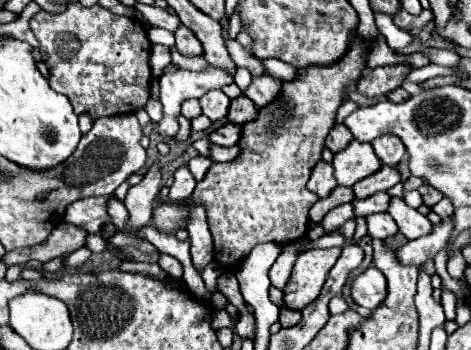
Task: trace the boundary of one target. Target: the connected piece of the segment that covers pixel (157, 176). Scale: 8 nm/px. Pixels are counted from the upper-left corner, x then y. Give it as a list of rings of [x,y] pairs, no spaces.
[[[156,161],[154,165],[150,165],[150,169],[142,177],[142,181],[138,185],[130,187],[130,191],[124,199],[124,205],[130,213],[130,221],[128,221],[130,231],[126,235],[134,235],[134,229],[140,229],[150,223],[152,205],[156,201],[160,187],[162,187],[162,169],[160,169],[160,163]]]

